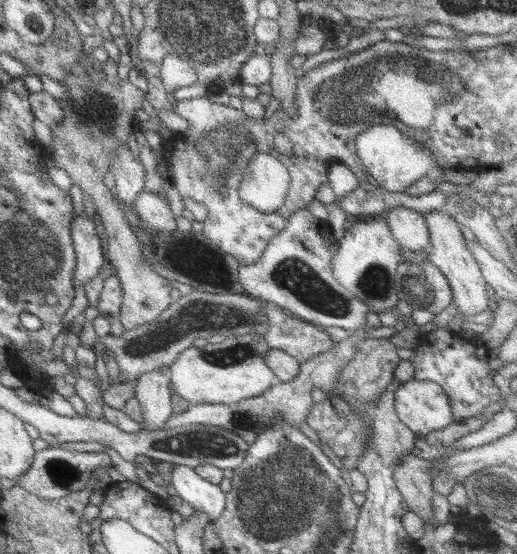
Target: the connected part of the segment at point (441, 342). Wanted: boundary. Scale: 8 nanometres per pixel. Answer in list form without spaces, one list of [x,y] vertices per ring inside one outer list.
[[[437,328],[433,332],[418,334],[415,355],[409,359],[413,365],[413,378],[418,381],[435,383],[449,400],[452,423],[464,424],[469,417],[486,418],[491,413],[488,408],[499,400],[500,394],[491,378],[493,371],[488,371],[488,352],[468,340],[459,337],[456,331]]]

